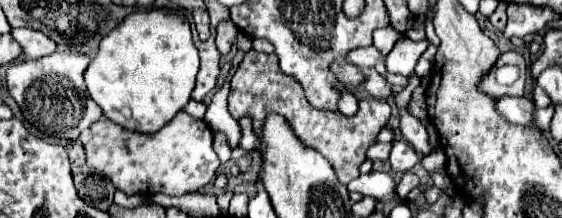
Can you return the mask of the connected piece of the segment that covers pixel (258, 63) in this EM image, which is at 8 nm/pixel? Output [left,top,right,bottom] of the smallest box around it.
[228,49,390,185]

